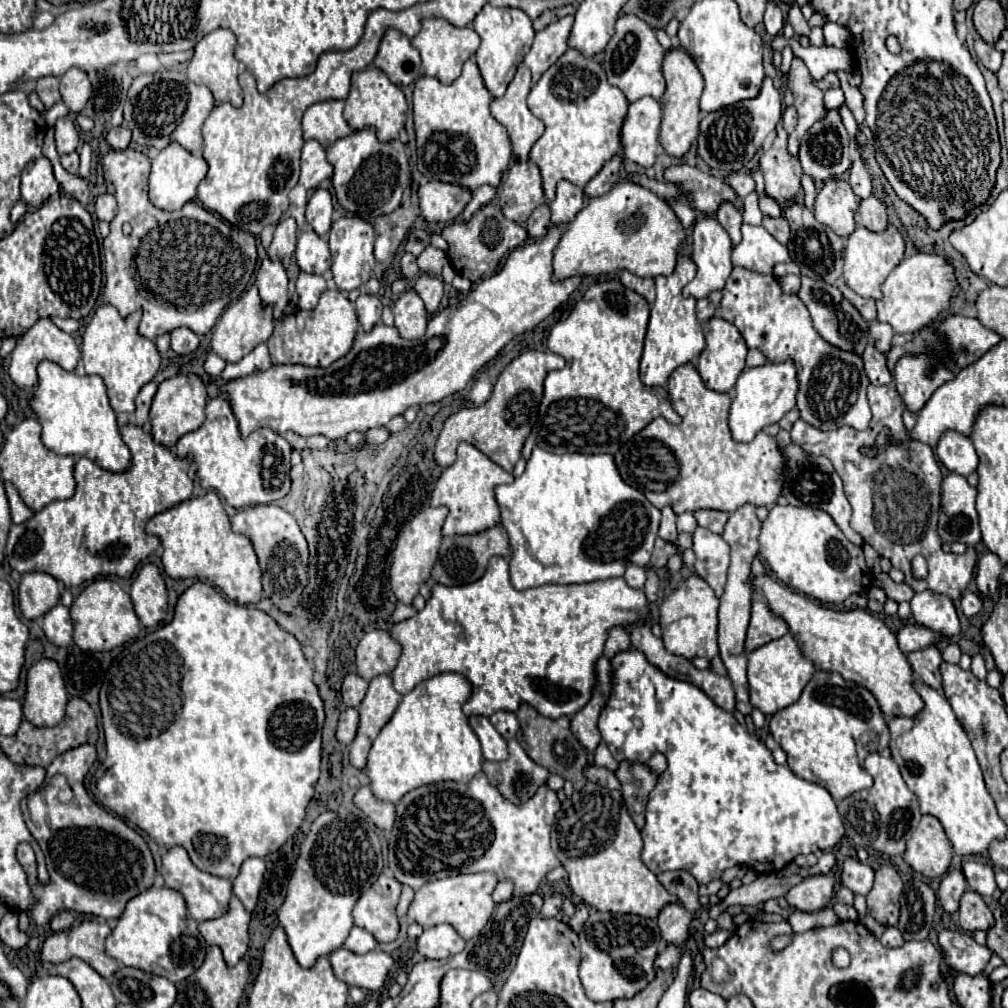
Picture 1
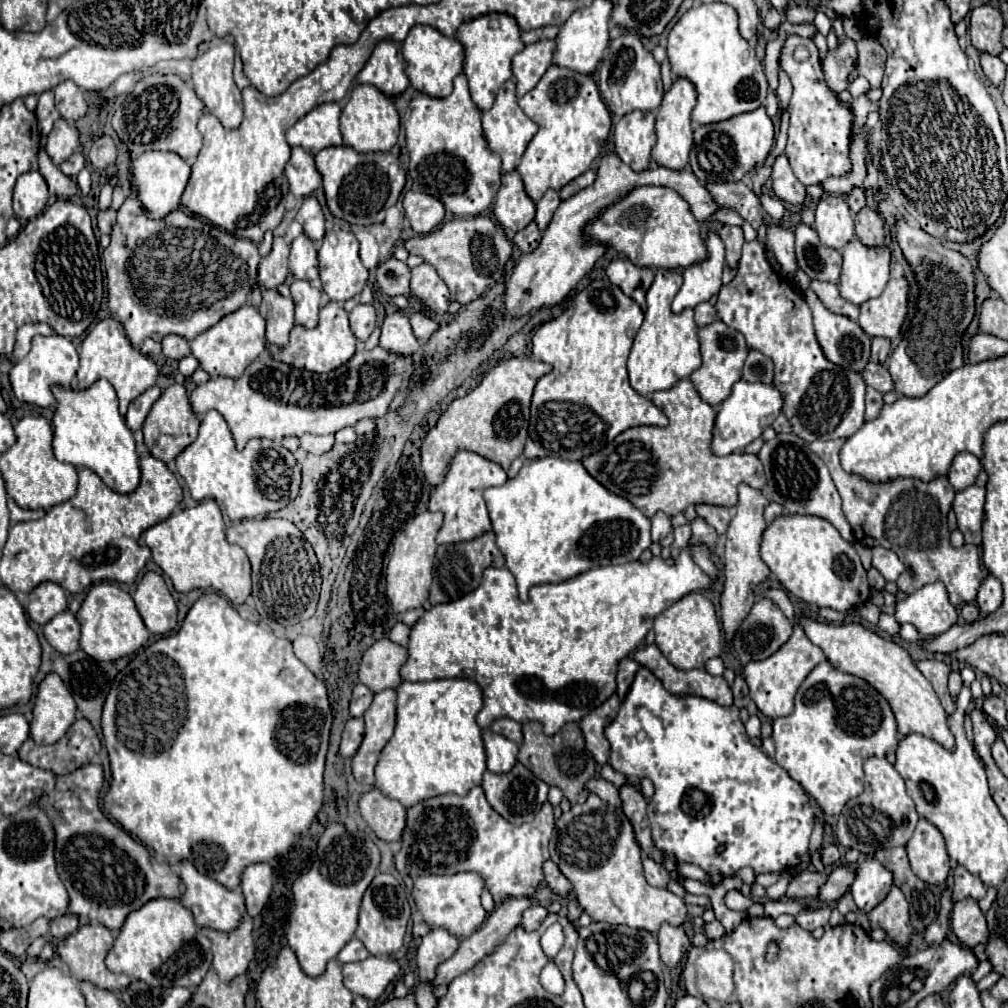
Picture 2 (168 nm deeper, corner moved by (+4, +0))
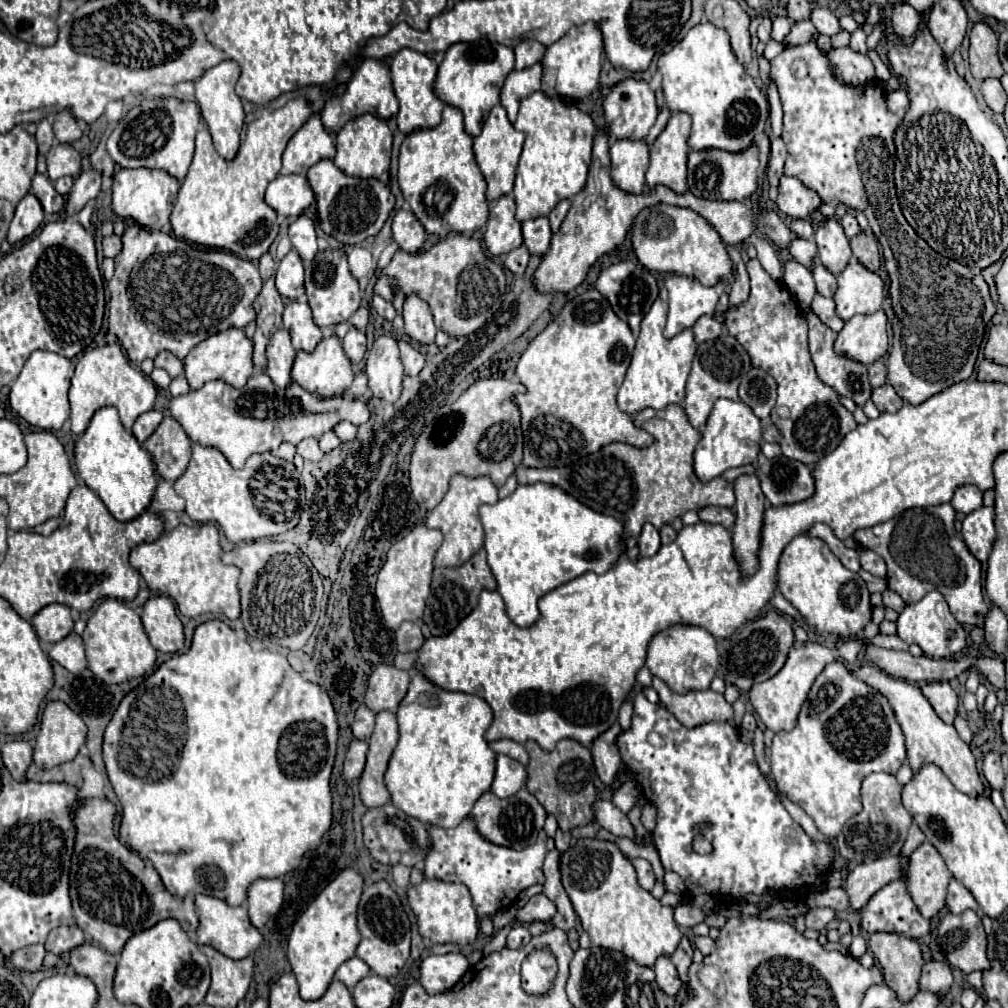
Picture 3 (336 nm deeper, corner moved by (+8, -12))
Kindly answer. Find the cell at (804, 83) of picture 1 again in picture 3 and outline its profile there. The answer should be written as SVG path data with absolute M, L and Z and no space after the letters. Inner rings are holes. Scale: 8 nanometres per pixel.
M815 42L785 48L777 58L771 60L771 76L775 78L783 104L781 138L785 140L789 150L789 156L785 160L785 174L799 178L805 188L815 190L827 204L837 206L839 202L845 202L853 210L863 210L867 214L869 226L873 228L879 244L883 246L885 268L891 278L889 292L895 310L893 350L887 358L889 384L905 402L921 404L933 394L949 388L951 384L967 380L973 374L985 326L995 308L981 270L967 268L955 260L939 256L935 250L929 248L923 238L915 234L915 230L901 214L893 184L893 132L901 124L901 114L887 112L885 92L877 84L845 86L837 82L831 74L827 56L815 46ZM797 59L809 64L807 78L795 78L792 65Z

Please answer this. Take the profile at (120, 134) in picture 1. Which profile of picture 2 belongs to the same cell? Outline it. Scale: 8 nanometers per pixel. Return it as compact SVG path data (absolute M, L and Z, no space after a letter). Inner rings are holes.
M101 136L99 140L93 142L91 150L89 150L89 162L93 164L93 168L105 170L109 164L113 164L117 158L117 150L115 150L115 142L109 136Z

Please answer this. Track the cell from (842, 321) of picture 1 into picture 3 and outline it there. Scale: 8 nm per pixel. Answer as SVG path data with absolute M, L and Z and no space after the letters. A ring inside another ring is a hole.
M813 310L805 312L805 320L809 322L809 352L811 352L817 376L825 384L829 384L833 390L837 390L841 396L847 396L853 402L857 402L859 406L863 406L871 396L871 384L869 384L869 378L867 378L867 366L859 364L857 360L851 360L849 356L843 356L843 354L833 350L837 334L829 326L825 326Z

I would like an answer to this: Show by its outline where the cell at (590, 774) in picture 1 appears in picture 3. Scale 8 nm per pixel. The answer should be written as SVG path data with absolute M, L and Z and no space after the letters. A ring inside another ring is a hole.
M597 800L593 804L593 812L595 812L595 824L599 824L601 828L609 830L615 836L633 838L633 826L629 824L627 816L609 800Z

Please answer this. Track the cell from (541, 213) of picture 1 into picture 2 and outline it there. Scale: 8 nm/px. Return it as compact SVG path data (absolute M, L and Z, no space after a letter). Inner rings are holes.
M531 222L527 228L519 230L519 232L513 236L513 244L515 244L523 254L533 252L533 250L539 246L539 240L541 240L541 232L539 232L539 228L537 228L535 222Z

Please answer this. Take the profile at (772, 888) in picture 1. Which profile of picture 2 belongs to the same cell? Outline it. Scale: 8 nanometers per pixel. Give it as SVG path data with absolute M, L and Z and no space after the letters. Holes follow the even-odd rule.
M803 872L801 876L789 882L787 898L813 900L819 896L819 890L825 882L827 882L827 872Z

